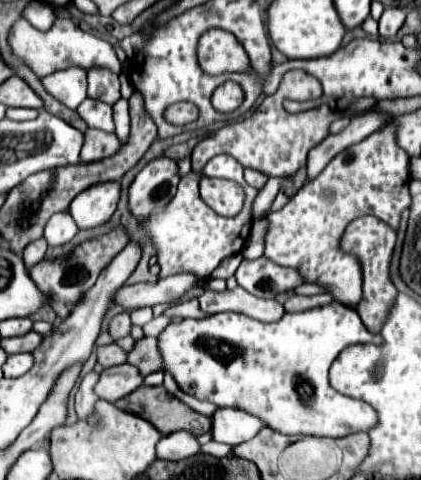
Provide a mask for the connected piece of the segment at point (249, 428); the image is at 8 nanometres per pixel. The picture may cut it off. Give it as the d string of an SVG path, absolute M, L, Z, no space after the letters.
M218 408L212 416L212 436L216 442L238 446L264 428L264 420L250 416L246 410L236 408Z

